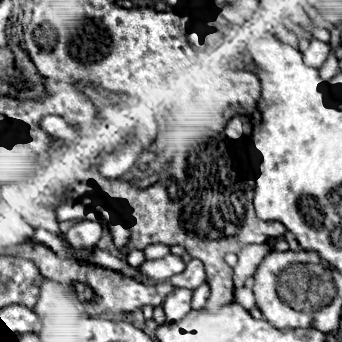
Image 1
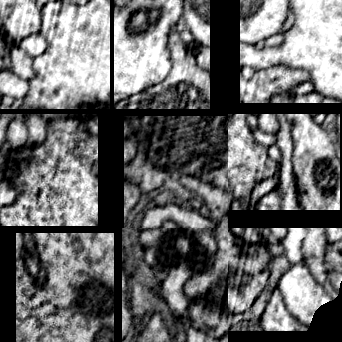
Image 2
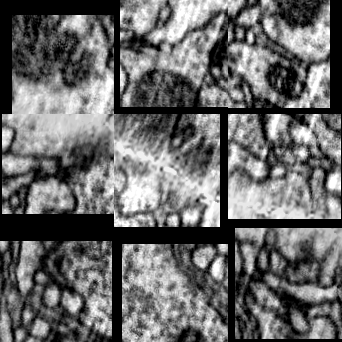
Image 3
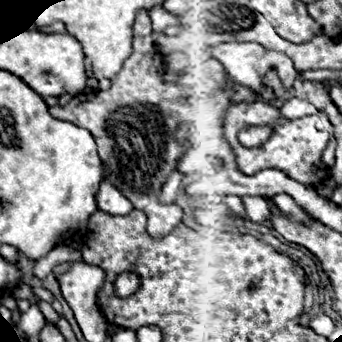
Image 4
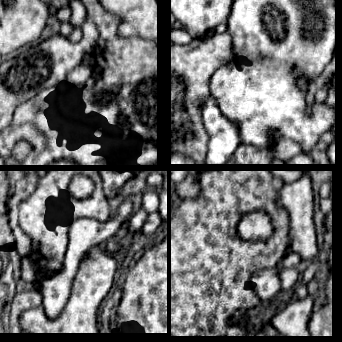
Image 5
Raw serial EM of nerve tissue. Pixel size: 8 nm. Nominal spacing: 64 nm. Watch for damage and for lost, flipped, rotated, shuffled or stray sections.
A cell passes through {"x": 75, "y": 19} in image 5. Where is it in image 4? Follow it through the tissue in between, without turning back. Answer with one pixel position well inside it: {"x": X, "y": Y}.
{"x": 161, "y": 20}

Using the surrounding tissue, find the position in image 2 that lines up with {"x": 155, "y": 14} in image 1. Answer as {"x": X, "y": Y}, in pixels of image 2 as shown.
{"x": 41, "y": 250}

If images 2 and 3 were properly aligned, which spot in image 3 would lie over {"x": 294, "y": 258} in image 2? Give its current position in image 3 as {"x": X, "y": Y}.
{"x": 320, "y": 162}

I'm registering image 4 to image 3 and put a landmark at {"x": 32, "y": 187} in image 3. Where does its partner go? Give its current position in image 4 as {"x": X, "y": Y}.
{"x": 64, "y": 284}

